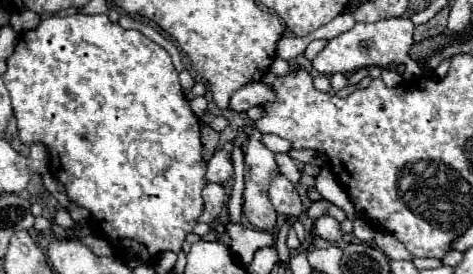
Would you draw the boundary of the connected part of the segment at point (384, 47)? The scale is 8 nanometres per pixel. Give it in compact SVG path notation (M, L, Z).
M395 17L395 19L383 19L375 23L355 23L351 31L345 31L333 39L327 41L325 49L313 59L313 67L321 75L333 75L333 73L353 73L363 67L387 67L387 65L405 66L404 79L419 78L422 68L419 63L409 57L409 47L413 45L413 21L407 17Z

